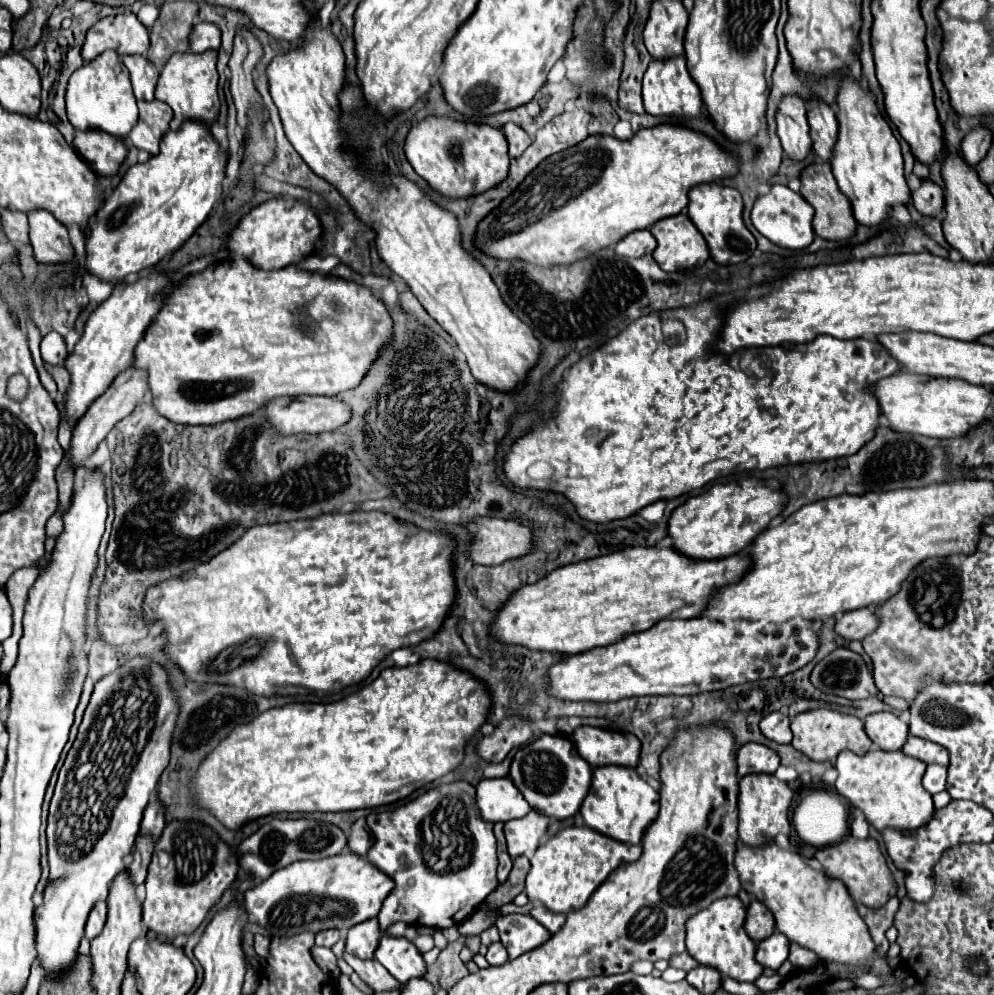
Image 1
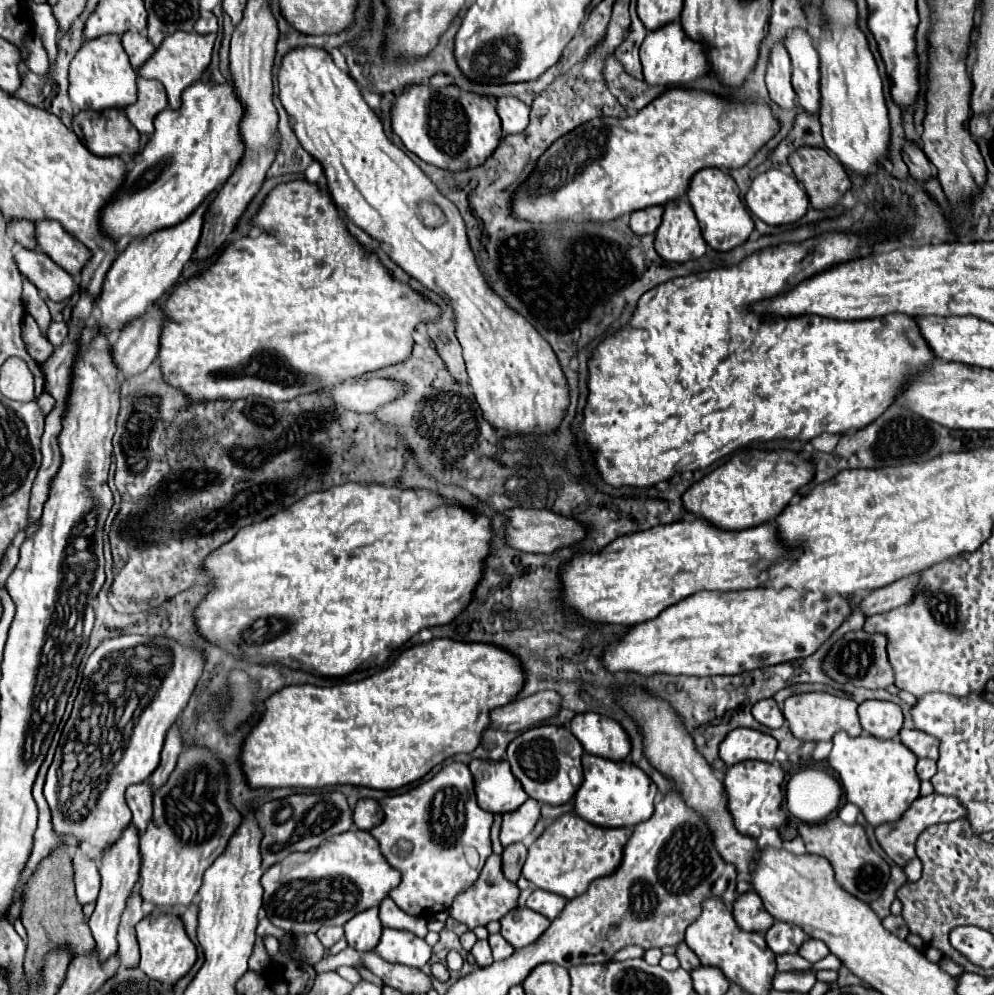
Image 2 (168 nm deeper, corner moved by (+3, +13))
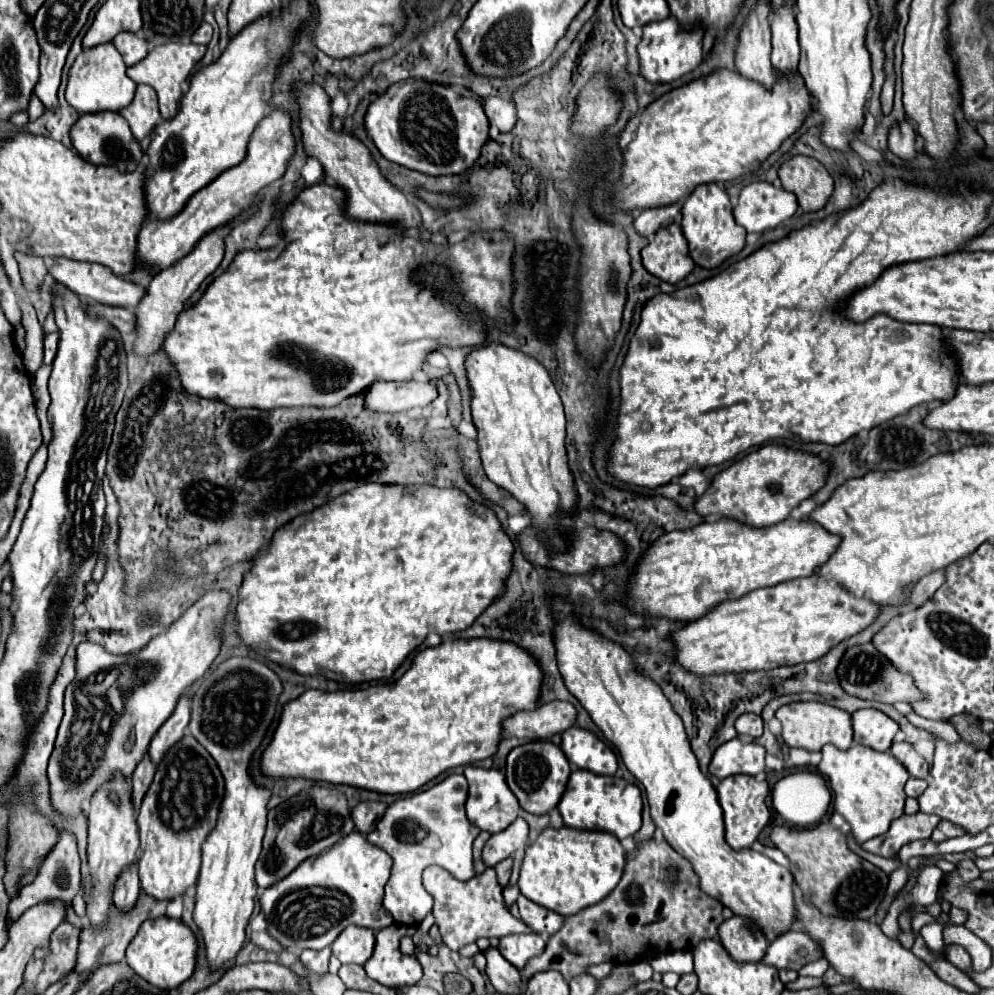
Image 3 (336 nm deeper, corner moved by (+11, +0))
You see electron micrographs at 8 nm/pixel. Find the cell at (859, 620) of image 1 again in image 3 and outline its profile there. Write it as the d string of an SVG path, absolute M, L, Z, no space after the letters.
M935 570L927 576L923 576L911 590L911 606L921 606L923 604L923 596L925 600L929 600L929 596L933 596L933 592L943 586L945 582L945 570Z

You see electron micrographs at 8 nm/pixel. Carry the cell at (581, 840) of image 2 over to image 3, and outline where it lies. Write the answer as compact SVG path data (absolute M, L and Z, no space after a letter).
M545 828L525 850L519 874L519 890L529 900L561 914L573 916L579 910L601 902L619 882L625 868L625 850L621 842L607 832Z

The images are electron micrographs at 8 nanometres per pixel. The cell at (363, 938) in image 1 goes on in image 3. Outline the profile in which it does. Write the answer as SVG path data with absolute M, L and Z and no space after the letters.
M347 926L341 936L331 944L333 956L341 960L341 964L365 964L375 946L375 932L361 926Z

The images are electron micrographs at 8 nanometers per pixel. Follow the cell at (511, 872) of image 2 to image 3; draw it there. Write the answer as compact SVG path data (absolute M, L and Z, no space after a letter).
M507 858L503 862L499 862L495 866L495 872L497 872L497 880L501 886L507 886L509 878L511 878L511 868L513 868L513 858Z

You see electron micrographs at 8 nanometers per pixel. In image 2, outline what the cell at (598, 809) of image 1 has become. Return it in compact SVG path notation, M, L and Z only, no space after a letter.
M583 755L583 783L575 793L575 811L599 827L635 827L653 815L657 787L645 771L627 761Z

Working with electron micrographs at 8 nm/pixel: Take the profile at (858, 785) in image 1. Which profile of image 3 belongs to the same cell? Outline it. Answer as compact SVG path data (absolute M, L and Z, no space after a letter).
M853 744L849 750L825 746L821 754L823 758L817 768L831 784L835 796L833 806L849 822L848 834L851 833L859 844L883 834L889 824L903 814L903 804L907 798L903 786L909 774L889 752L875 752L863 744Z

